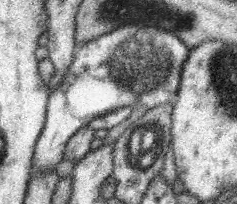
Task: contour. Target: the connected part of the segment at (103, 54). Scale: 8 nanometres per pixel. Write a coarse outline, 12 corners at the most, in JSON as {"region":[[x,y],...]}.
{"region":[[117,27],[80,46],[53,88],[35,173],[71,139],[137,102],[173,102],[191,49]]}

